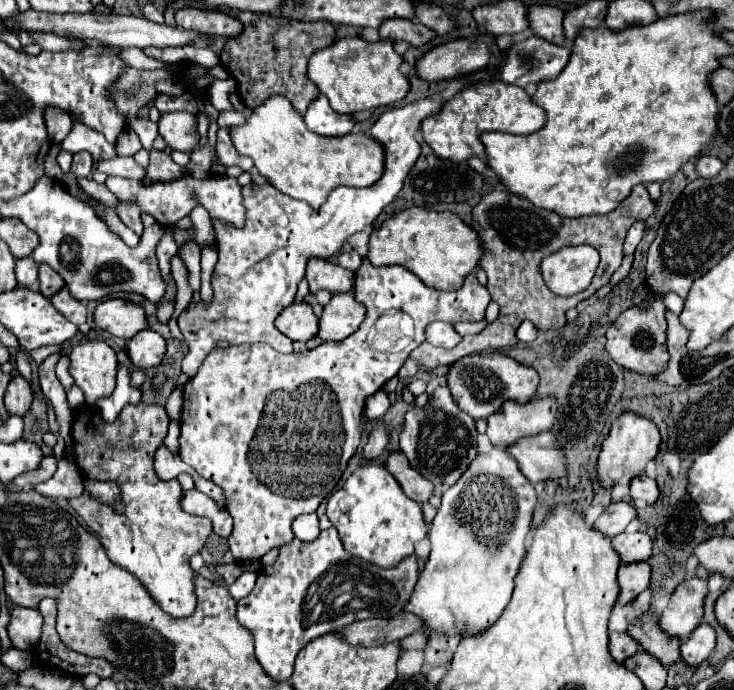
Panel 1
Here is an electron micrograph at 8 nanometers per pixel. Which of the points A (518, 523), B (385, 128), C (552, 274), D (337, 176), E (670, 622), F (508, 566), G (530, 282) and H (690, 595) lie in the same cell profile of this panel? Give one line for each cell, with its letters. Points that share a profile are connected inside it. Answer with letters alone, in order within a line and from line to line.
A F
B
C
D
E H
G

